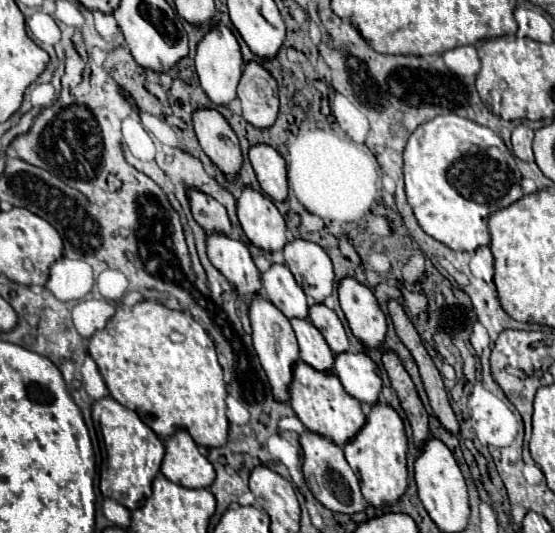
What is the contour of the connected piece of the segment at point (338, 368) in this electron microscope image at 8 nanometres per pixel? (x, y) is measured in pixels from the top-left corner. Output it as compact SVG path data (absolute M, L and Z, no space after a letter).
M345 353L335 355L335 375L339 377L345 391L359 403L373 407L379 401L381 377L379 367L367 353Z

